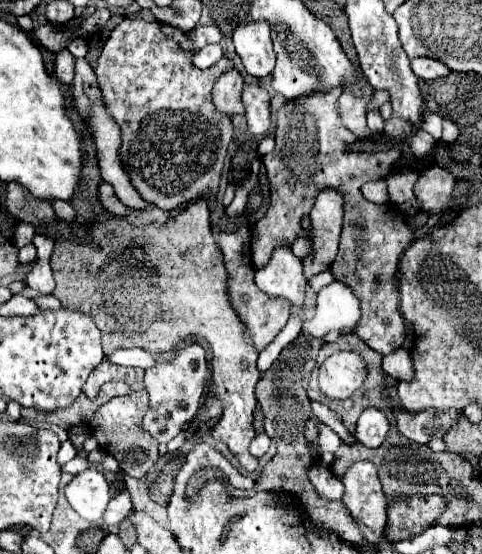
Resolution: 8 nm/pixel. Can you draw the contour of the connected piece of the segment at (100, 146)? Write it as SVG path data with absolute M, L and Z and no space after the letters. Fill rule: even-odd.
M77 59L75 61L75 79L69 85L69 93L73 97L71 105L79 111L79 115L85 119L85 123L89 125L95 145L97 145L97 161L99 161L99 171L101 171L101 179L111 183L115 189L115 195L119 197L119 201L127 207L127 209L145 209L151 203L143 201L143 197L135 191L135 187L129 181L129 175L123 171L121 159L119 159L119 149L121 149L121 129L115 123L115 119L105 111L105 103L103 103L103 95L99 89L99 81L95 71L91 69L91 65L87 63L87 59Z

